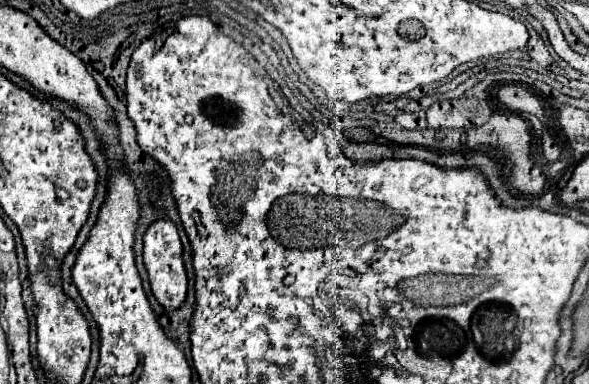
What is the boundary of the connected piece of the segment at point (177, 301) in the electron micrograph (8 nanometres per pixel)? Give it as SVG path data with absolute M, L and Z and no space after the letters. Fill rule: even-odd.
M157 220L149 226L143 240L145 240L143 262L145 262L147 274L149 274L151 290L161 306L165 306L167 310L169 308L175 310L183 304L183 300L187 296L187 274L185 274L185 266L183 266L183 258L181 258L183 248L181 248L177 226L171 220Z

